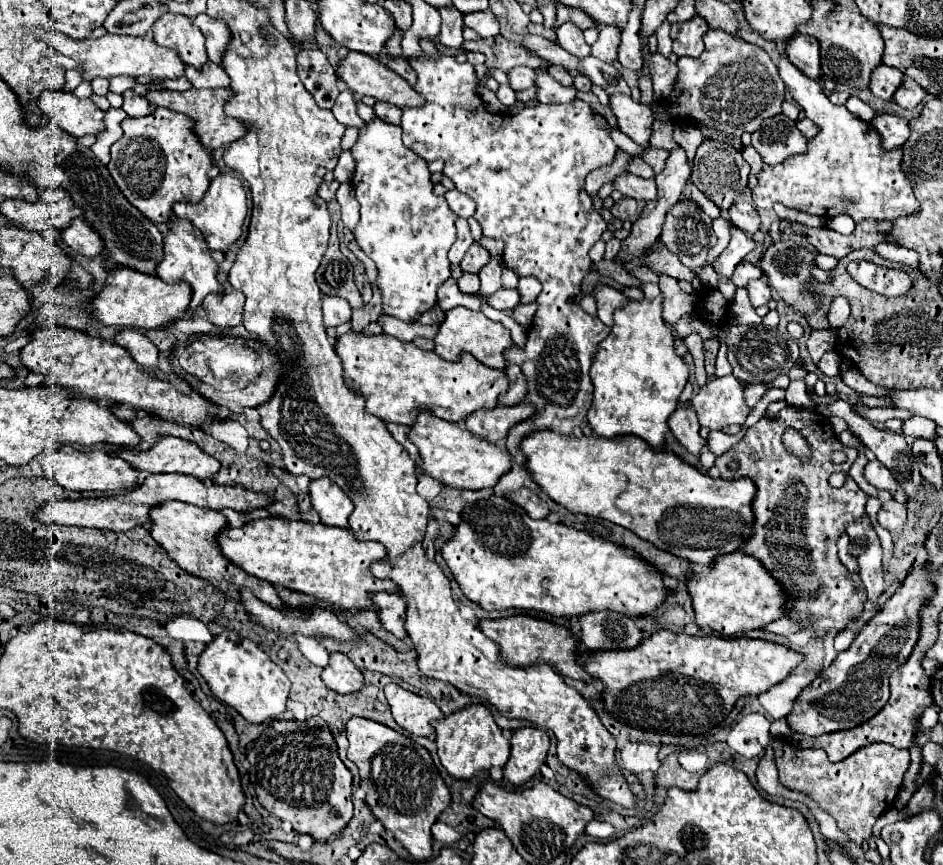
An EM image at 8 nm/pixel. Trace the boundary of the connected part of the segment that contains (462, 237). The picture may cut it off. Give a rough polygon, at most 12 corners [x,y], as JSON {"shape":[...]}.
{"shape":[[457,218],[456,240],[448,252],[452,265],[460,264],[471,244],[467,220]]}

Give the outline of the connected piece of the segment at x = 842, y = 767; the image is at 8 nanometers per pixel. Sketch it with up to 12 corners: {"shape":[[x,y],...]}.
{"shape":[[779,738],[781,784],[857,846],[891,810],[909,750],[869,744],[837,764]]}

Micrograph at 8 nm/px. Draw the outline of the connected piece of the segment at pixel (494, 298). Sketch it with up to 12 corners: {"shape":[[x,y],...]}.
{"shape":[[501,288],[487,296],[497,310],[511,310],[519,304],[519,292]]}

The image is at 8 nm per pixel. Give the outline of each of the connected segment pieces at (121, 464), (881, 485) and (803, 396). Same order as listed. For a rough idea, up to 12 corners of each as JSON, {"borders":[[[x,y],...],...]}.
{"borders":[[[73,446],[41,454],[63,488],[123,492],[139,486],[125,460]],[[867,462],[863,474],[877,490],[897,502],[909,500],[881,462]],[[804,379],[790,382],[785,400],[789,405],[814,409]]]}

